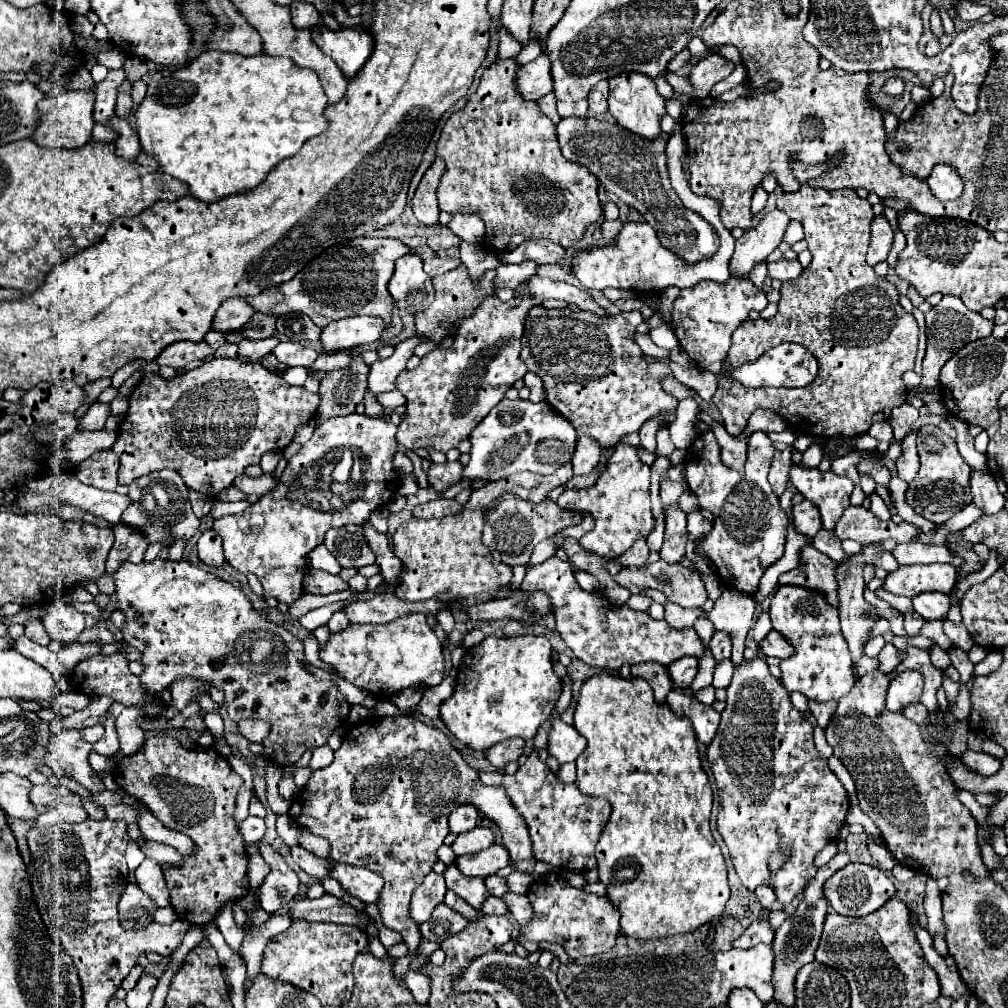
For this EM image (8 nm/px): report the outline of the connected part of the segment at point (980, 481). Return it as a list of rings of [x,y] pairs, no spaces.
[[[973,470],[969,482],[971,482],[973,502],[979,504],[983,514],[995,514],[1003,508],[1005,496],[999,492],[997,482],[989,474],[989,470]]]

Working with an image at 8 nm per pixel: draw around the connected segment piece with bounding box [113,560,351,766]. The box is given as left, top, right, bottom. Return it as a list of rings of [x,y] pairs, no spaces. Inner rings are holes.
[[[187,560],[123,564],[113,578],[121,602],[119,608],[127,616],[127,622],[121,630],[123,640],[143,654],[141,662],[145,672],[141,674],[141,680],[147,692],[161,692],[175,678],[197,678],[223,690],[223,706],[233,722],[259,718],[271,724],[271,734],[269,740],[265,740],[265,746],[273,750],[273,756],[265,758],[275,766],[291,766],[299,762],[307,750],[323,746],[333,730],[347,720],[351,704],[337,690],[331,674],[307,664],[303,656],[303,642],[283,626],[271,624],[259,616],[239,588],[219,580],[199,566],[189,564]]]

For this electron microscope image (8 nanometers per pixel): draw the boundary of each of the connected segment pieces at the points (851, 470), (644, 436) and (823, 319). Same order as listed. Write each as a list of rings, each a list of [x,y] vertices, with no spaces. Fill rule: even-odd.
[[[851,452],[845,457],[840,457],[832,462],[831,470],[837,475],[846,476],[853,481],[855,485],[859,485],[860,477],[857,474],[856,465],[860,459],[866,458],[869,455],[866,453]]]
[[[649,420],[649,424],[645,424],[641,430],[639,430],[639,436],[641,436],[641,446],[655,454],[655,434],[659,428],[663,428],[665,424],[659,424],[659,420]]]
[[[803,184],[799,192],[779,194],[777,208],[783,210],[791,220],[799,220],[805,230],[805,240],[809,244],[809,252],[813,256],[811,264],[801,272],[799,278],[791,282],[783,282],[779,312],[771,320],[753,320],[743,322],[733,332],[731,348],[727,350],[727,358],[723,370],[717,374],[719,394],[713,396],[713,404],[719,408],[723,416],[725,430],[735,436],[739,434],[749,420],[749,416],[757,408],[777,412],[791,430],[811,434],[813,438],[853,438],[865,434],[869,426],[877,420],[889,420],[891,410],[901,406],[907,398],[907,388],[901,382],[903,372],[913,370],[915,354],[917,354],[917,322],[911,314],[907,314],[899,304],[897,288],[879,278],[873,268],[865,262],[865,254],[871,242],[871,222],[873,210],[867,200],[861,200],[855,190],[823,190],[811,188]],[[781,342],[795,342],[805,346],[819,362],[817,378],[811,386],[805,388],[747,388],[731,378],[731,370],[737,366],[757,360],[767,348],[779,346]]]

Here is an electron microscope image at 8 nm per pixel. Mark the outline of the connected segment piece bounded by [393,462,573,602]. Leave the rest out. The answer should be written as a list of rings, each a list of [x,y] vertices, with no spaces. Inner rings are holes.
[[[569,462],[560,467],[551,476],[537,476],[529,472],[521,472],[515,476],[507,476],[503,480],[485,484],[473,490],[469,502],[463,510],[455,516],[447,518],[431,518],[431,520],[415,520],[401,524],[399,530],[393,534],[393,552],[401,560],[401,576],[395,588],[395,596],[399,600],[417,602],[427,600],[437,594],[451,594],[457,598],[471,598],[471,596],[491,596],[493,592],[505,588],[511,582],[511,566],[501,564],[489,558],[487,548],[481,542],[483,530],[483,510],[503,496],[503,492],[517,494],[531,502],[541,502],[549,490],[563,486],[573,476],[572,464]]]

